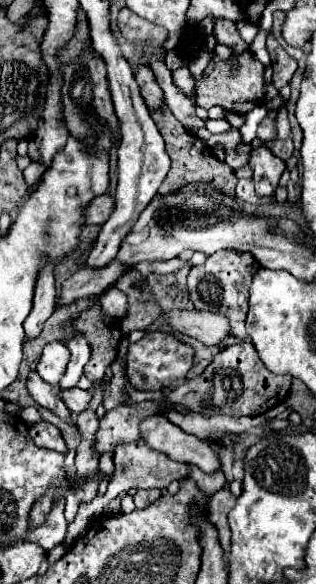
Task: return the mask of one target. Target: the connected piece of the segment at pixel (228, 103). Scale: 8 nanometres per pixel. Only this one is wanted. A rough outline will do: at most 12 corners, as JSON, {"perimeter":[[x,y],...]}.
{"perimeter":[[211,52],[189,64],[197,104],[247,114],[263,102],[263,64],[239,58],[239,72]]}

